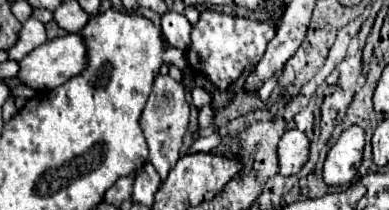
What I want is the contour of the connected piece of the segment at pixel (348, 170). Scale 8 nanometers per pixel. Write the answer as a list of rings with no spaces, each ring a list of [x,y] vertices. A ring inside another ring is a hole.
[[[352,125],[342,131],[338,141],[330,147],[324,161],[326,185],[346,185],[358,173],[364,149],[364,129]]]

